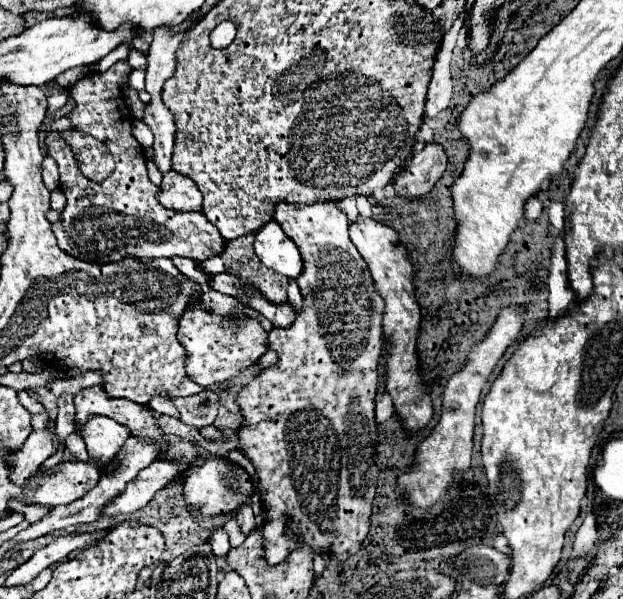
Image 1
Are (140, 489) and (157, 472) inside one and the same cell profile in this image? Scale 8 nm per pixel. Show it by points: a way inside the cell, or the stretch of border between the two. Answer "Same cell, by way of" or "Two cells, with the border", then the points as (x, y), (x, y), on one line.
Same cell, by way of (146, 484)

